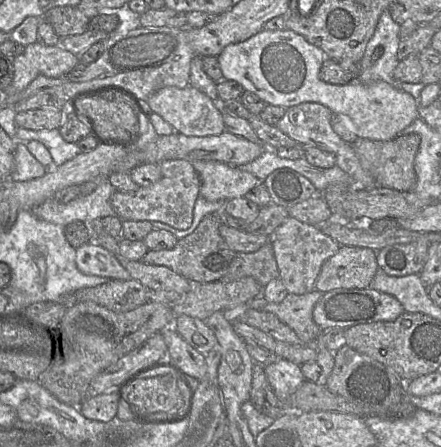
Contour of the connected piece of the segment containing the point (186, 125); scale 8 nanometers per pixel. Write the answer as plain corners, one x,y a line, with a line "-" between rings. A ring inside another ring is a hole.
190,85
185,88
164,87
153,93
146,102
152,112
157,113
176,132
183,135
203,137
220,135
226,131
221,104
218,101
213,101
206,94

